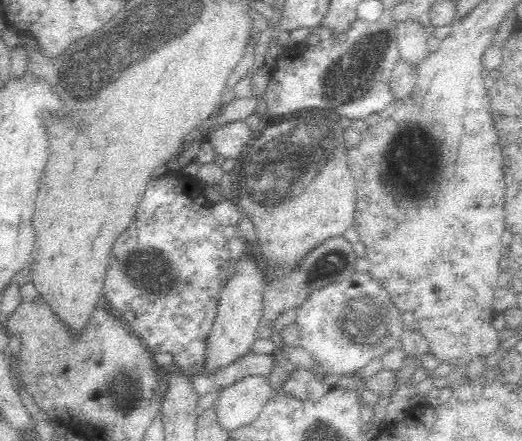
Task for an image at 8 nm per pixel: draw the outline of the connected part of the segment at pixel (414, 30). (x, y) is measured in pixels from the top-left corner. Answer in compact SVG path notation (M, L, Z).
M407 18L398 22L397 39L401 47L401 55L409 61L421 63L429 55L427 51L427 39L430 39L432 31L417 20Z

